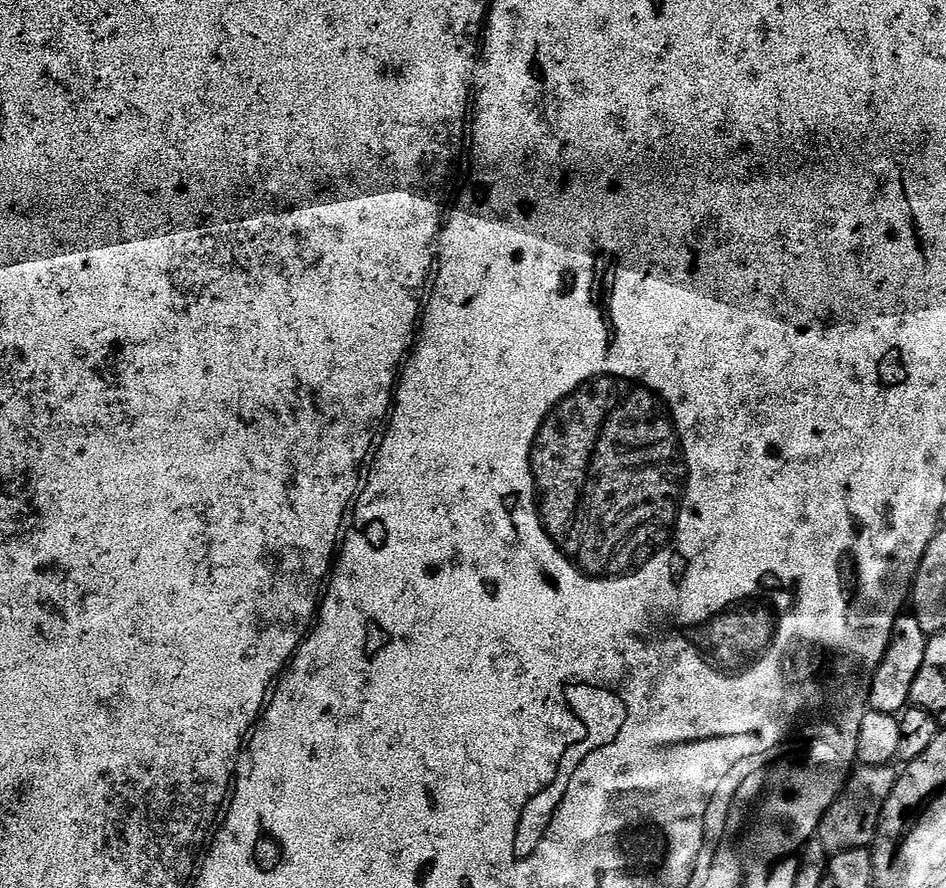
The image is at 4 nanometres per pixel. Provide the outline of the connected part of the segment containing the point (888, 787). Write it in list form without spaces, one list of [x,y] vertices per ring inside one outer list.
[[[857,767],[847,777],[846,787],[837,795],[836,800],[822,818],[818,829],[818,843],[821,849],[829,853],[845,852],[851,848],[868,848],[876,839],[876,828],[880,825],[880,812],[884,803],[890,798],[898,779],[891,767],[866,768]]]

